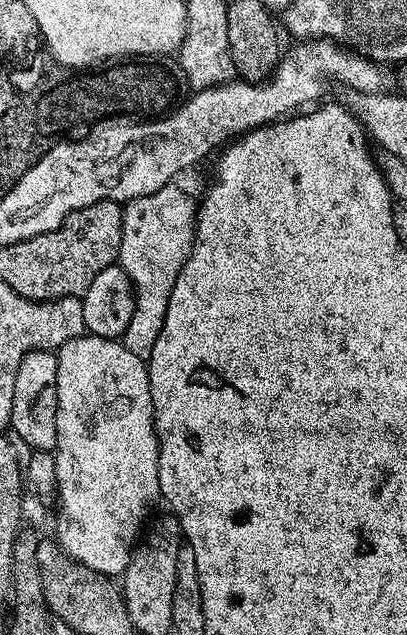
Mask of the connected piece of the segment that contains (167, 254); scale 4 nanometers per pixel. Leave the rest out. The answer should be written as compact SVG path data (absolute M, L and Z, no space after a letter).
M178 185L161 187L156 193L142 195L125 204L122 212L122 236L117 266L128 273L134 287L132 321L120 337L120 342L132 353L149 356L160 329L164 329L164 313L168 313L168 297L172 297L172 285L180 277L180 269L188 261L194 248L196 203L189 199Z

